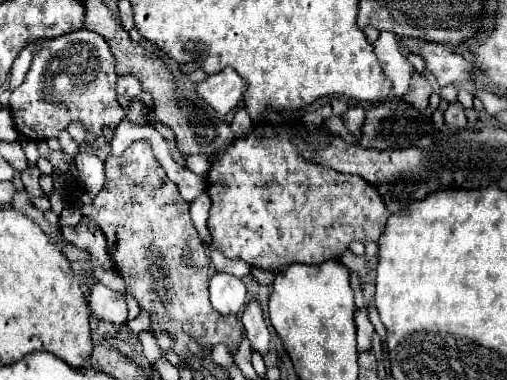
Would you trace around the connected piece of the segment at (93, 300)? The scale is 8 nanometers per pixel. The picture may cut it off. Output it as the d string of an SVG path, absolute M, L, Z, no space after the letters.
M95 283L91 289L91 295L87 297L91 317L101 321L111 321L117 325L123 325L127 319L127 303L121 293L111 291L103 283Z

